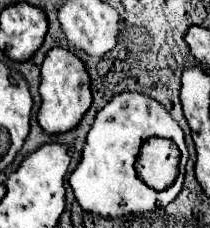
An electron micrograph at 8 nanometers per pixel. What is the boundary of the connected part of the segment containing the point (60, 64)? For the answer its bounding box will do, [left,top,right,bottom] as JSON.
[39,46,91,134]

